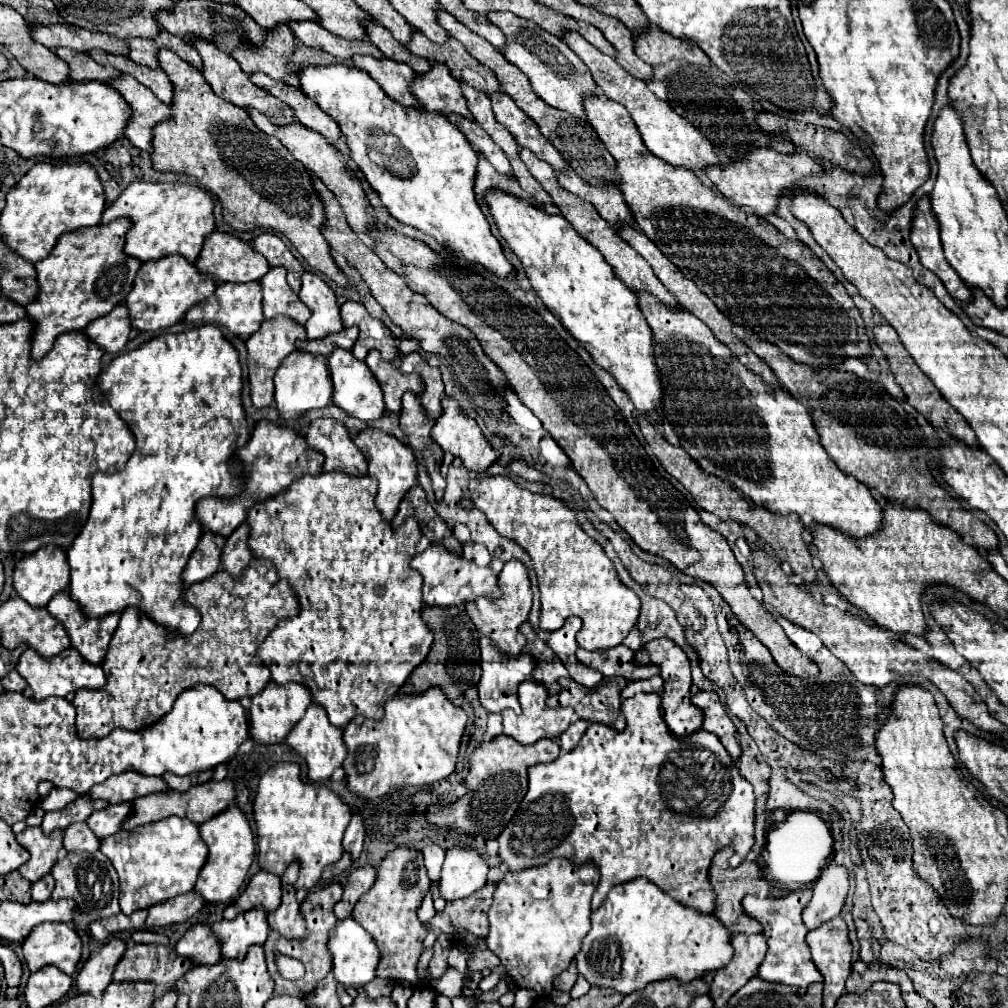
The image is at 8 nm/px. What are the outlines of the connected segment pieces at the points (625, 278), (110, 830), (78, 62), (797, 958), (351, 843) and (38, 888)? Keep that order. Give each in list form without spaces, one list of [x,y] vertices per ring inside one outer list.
[[[522,149],[522,151],[520,151],[520,157],[522,157],[524,165],[528,167],[528,171],[530,171],[530,173],[536,177],[536,181],[544,187],[544,191],[548,191],[548,195],[552,197],[552,201],[556,203],[556,207],[562,211],[562,215],[572,223],[572,227],[574,227],[586,241],[590,241],[590,243],[602,253],[602,257],[606,259],[606,263],[614,269],[616,277],[618,277],[628,289],[632,289],[632,291],[636,291],[636,293],[646,291],[646,293],[654,295],[660,303],[668,305],[670,309],[678,309],[676,297],[672,297],[672,293],[670,293],[668,289],[664,289],[664,285],[660,285],[660,279],[652,273],[652,267],[650,267],[628,243],[624,243],[624,239],[616,233],[616,229],[612,229],[612,225],[608,225],[608,221],[604,221],[604,219],[596,213],[594,205],[590,205],[590,203],[582,201],[580,197],[576,197],[576,195],[568,193],[566,189],[562,189],[560,183],[558,183],[558,179],[556,179],[554,169],[552,169],[548,163],[540,161],[540,159],[538,159],[534,153],[530,153],[528,149]]]
[[[120,803],[120,805],[108,805],[100,811],[94,811],[86,825],[96,833],[98,839],[104,839],[108,835],[114,835],[120,831],[120,823],[130,815],[132,803]]]
[[[60,47],[60,49],[56,49],[56,55],[62,57],[64,61],[68,61],[72,81],[102,81],[102,83],[108,83],[110,79],[116,79],[116,77],[122,75],[114,67],[98,65],[96,61],[92,61],[92,57],[88,57],[88,53],[78,53],[78,51]]]
[[[800,889],[800,891],[792,891],[786,897],[778,897],[778,899],[776,897],[758,899],[754,895],[746,895],[742,899],[742,907],[744,907],[746,915],[756,919],[764,927],[764,937],[768,943],[768,953],[766,953],[766,959],[762,961],[762,965],[758,967],[758,977],[764,981],[796,985],[798,993],[804,993],[810,983],[822,979],[820,971],[816,969],[816,965],[810,957],[806,941],[804,941],[808,929],[802,923],[802,911],[808,905],[810,897],[812,897],[810,889]]]
[[[358,815],[352,817],[346,833],[344,833],[344,839],[342,839],[342,847],[346,853],[350,853],[352,861],[356,861],[360,857],[360,851],[362,851],[362,843],[364,843],[364,823]]]
[[[46,875],[42,877],[40,881],[32,883],[32,901],[48,901],[50,899],[50,893],[54,889],[54,881],[52,881],[52,875]]]

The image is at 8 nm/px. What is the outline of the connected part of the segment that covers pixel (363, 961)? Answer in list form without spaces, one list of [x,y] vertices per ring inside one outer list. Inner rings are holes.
[[[348,917],[346,921],[338,921],[338,925],[332,929],[328,949],[332,953],[332,973],[344,989],[348,989],[348,987],[360,989],[368,981],[374,979],[374,969],[380,961],[380,951],[378,951],[374,939],[370,937],[370,933],[366,929],[362,929],[352,917]]]

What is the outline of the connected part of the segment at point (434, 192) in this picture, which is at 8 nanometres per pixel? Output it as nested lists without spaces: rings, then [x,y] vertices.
[[[346,65],[328,67],[304,67],[300,73],[302,91],[318,103],[318,107],[328,113],[346,135],[352,159],[358,163],[368,183],[378,191],[380,201],[386,205],[390,215],[400,223],[406,223],[430,237],[450,251],[464,255],[470,263],[480,263],[484,269],[496,277],[514,279],[514,267],[504,257],[500,241],[492,235],[490,225],[474,195],[474,177],[478,165],[478,153],[470,147],[466,137],[448,121],[446,115],[428,113],[414,107],[404,107],[394,103],[382,87],[360,69],[350,69]]]

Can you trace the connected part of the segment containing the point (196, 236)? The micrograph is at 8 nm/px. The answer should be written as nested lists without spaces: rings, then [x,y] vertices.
[[[132,183],[120,197],[102,213],[102,223],[126,217],[132,227],[126,233],[124,253],[138,261],[160,259],[172,253],[184,255],[190,263],[196,261],[202,241],[214,231],[214,203],[206,191],[180,183]]]

